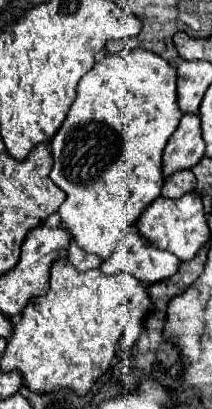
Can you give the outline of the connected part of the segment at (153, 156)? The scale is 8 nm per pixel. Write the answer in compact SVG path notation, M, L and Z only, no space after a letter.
M130 49L130 51L122 51L122 53L106 53L100 61L94 63L94 67L82 77L82 81L78 83L76 87L76 101L72 103L62 127L56 131L56 135L52 137L52 157L54 157L54 167L52 167L52 173L50 173L50 179L66 193L66 201L60 205L60 217L62 221L70 227L76 243L88 251L88 253L94 253L102 259L108 259L120 237L124 235L124 231L128 231L136 221L138 217L142 215L142 211L154 201L160 197L162 193L162 183L164 183L164 175L162 175L162 153L164 153L164 147L170 139L170 135L174 133L174 129L178 127L180 123L180 117L182 117L182 111L178 107L178 101L176 101L176 69L166 61L162 59L160 55L154 55L152 51L146 51L146 49Z

